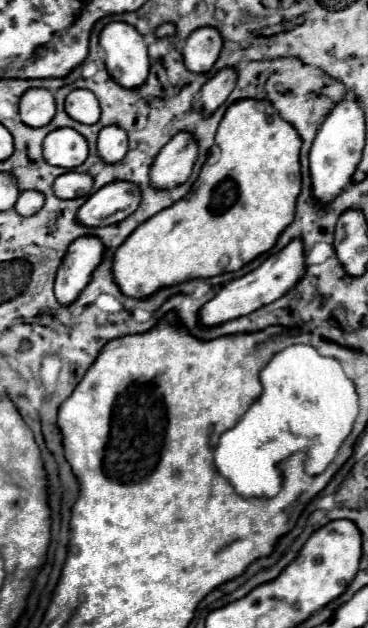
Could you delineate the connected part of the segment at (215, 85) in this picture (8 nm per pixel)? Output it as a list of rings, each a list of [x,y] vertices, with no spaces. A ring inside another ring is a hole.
[[[223,68],[219,70],[203,88],[203,106],[201,110],[205,114],[211,114],[215,112],[225,100],[227,96],[231,94],[231,90],[235,88],[235,82],[237,82],[237,72],[235,68]]]

